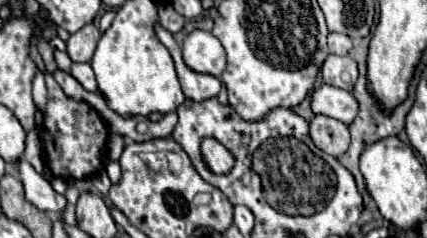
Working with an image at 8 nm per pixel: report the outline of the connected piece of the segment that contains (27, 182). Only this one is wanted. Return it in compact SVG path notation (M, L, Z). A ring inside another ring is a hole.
M21 160L17 164L17 170L19 170L19 180L23 182L23 188L25 188L25 198L37 206L39 210L45 210L45 212L57 212L61 214L67 206L67 198L59 192L53 190L53 186L49 184L49 180L45 180L41 174L35 172L35 168L27 162L27 160Z

